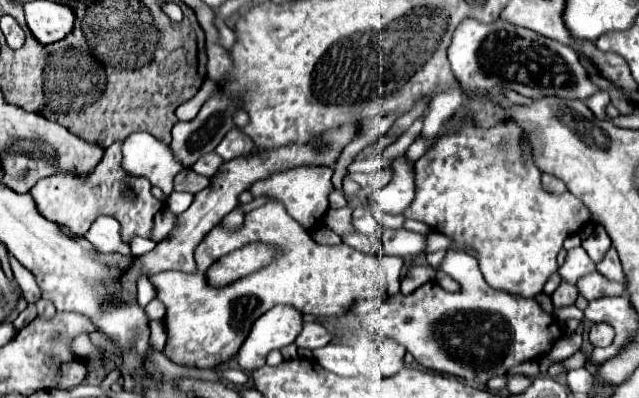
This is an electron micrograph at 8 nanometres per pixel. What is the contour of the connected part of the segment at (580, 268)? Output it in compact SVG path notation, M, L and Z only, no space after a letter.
M583 247L569 249L563 267L559 267L561 277L569 283L577 283L579 277L583 277L587 273L593 273L593 271L595 271L595 263L589 259L589 255L585 253Z

